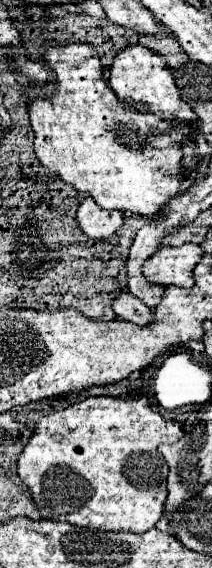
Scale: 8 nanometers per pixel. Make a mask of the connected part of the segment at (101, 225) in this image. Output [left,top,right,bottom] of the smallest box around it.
[76,197,124,239]

